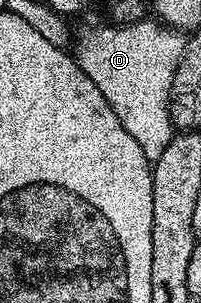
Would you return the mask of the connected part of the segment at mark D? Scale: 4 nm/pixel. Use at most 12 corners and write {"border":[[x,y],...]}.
{"border":[[96,26],[78,65],[150,161],[174,135],[179,29]]}

